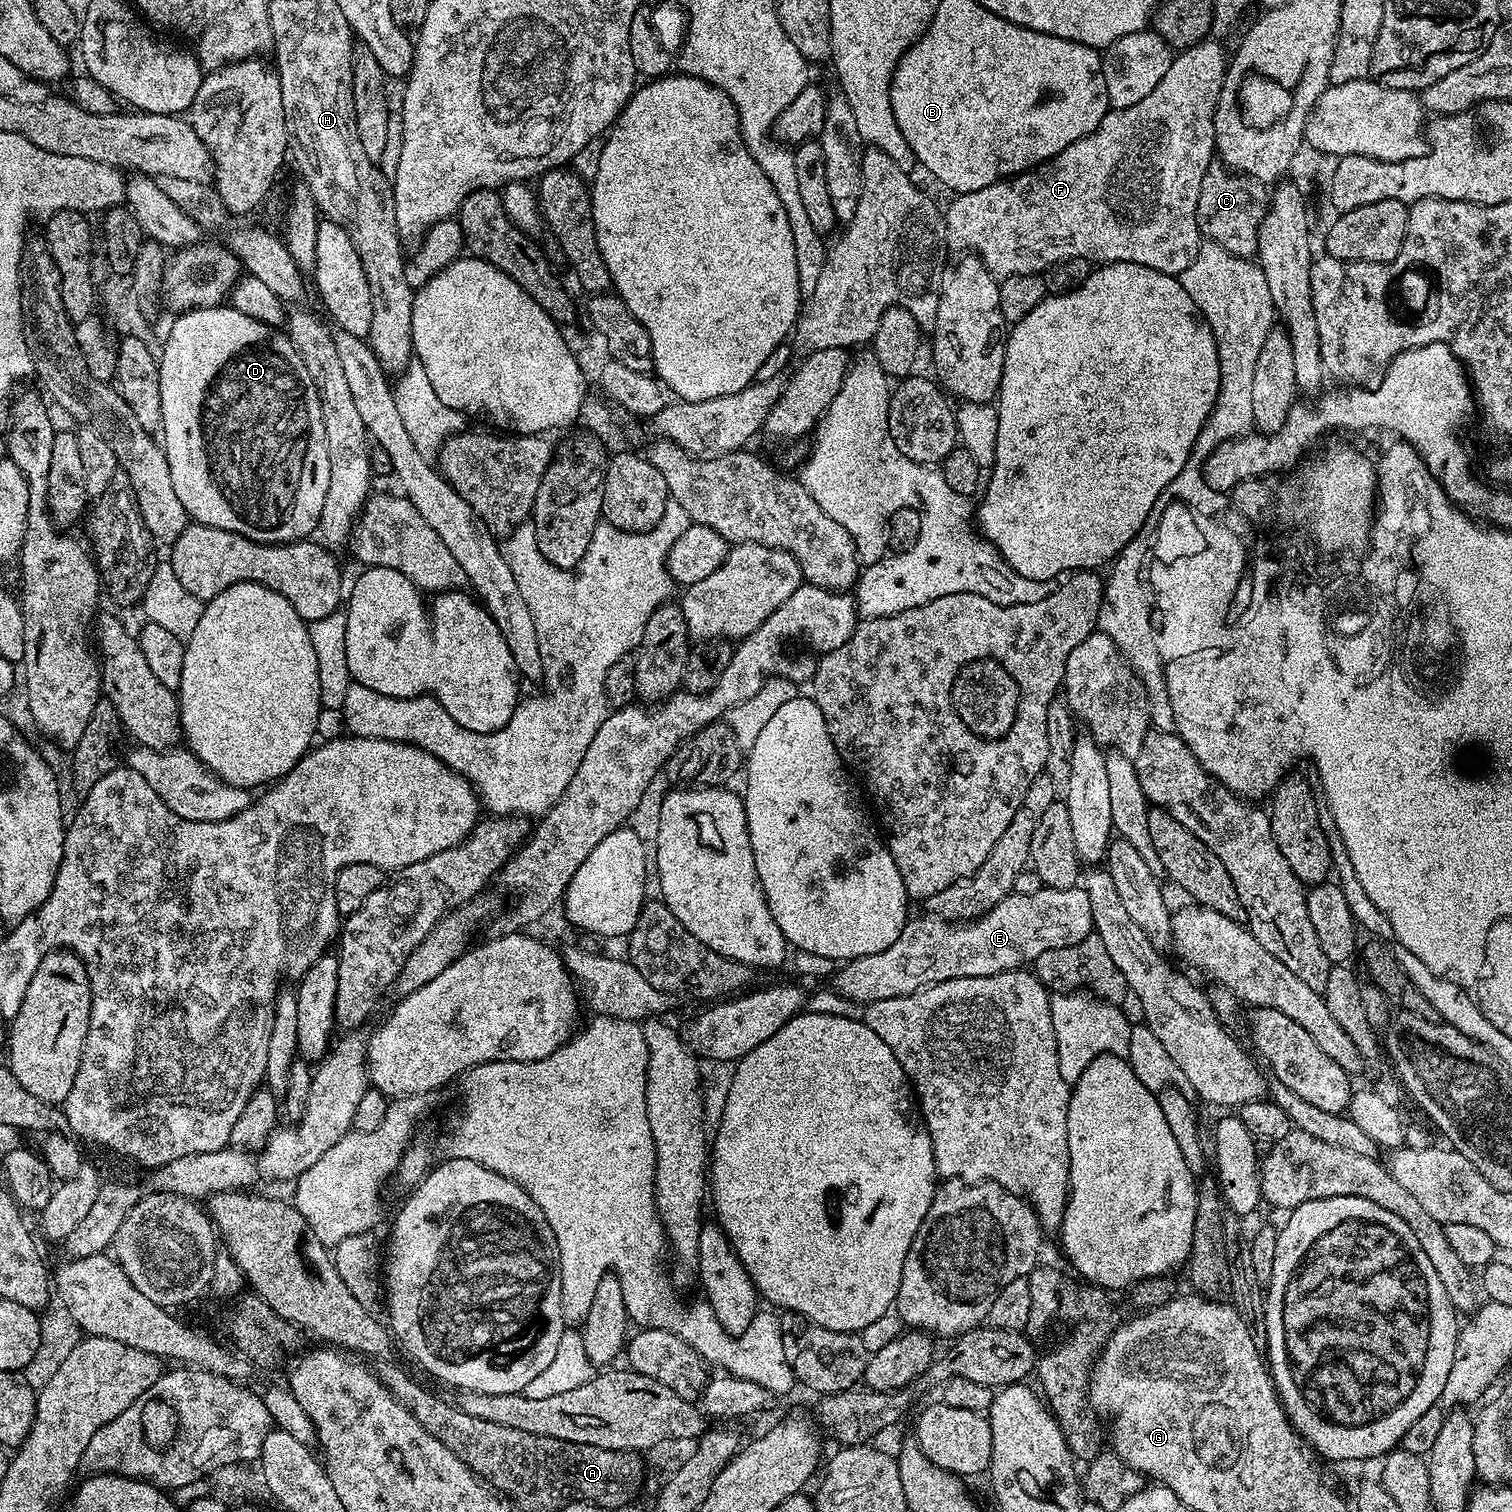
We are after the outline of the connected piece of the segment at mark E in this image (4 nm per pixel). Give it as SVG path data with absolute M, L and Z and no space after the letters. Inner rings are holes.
M1040 887L1034 894L1009 894L983 916L967 922L953 922L939 918L928 920L909 919L904 933L897 938L894 946L878 954L866 954L857 960L849 960L836 976L834 987L842 995L862 1005L882 1002L886 998L898 998L914 994L931 984L946 982L954 978L978 978L993 976L999 972L1014 972L1031 965L1046 950L1074 946L1094 932L1092 903L1083 887L1049 888Z

